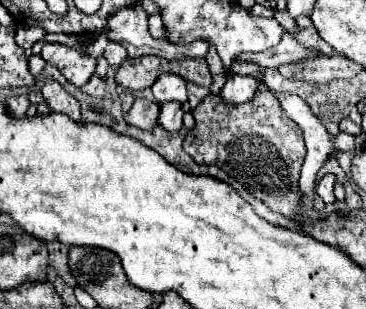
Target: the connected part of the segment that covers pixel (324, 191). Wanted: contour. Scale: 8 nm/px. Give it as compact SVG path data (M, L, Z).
M326 174L320 182L318 182L318 196L326 202L326 204L332 204L336 198L334 198L334 184L336 184L336 176L334 174Z

